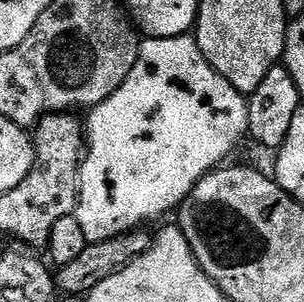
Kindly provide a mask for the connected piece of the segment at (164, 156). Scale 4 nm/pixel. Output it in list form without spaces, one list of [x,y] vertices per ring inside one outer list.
[[[193,36],[184,37],[151,37],[143,40],[138,46],[138,58],[136,59],[136,67],[132,67],[132,71],[128,75],[128,79],[124,79],[124,83],[120,83],[120,87],[108,99],[104,99],[104,103],[100,103],[95,109],[89,110],[87,120],[84,125],[84,136],[87,146],[84,150],[84,160],[82,169],[78,172],[78,207],[76,216],[80,227],[84,230],[87,242],[91,241],[111,241],[113,237],[119,237],[121,233],[128,233],[139,228],[141,221],[150,221],[153,217],[158,217],[161,213],[173,210],[182,204],[182,200],[192,191],[194,184],[202,178],[206,173],[210,173],[214,169],[219,168],[223,164],[222,161],[238,144],[241,143],[242,137],[247,136],[248,130],[248,107],[246,106],[247,98],[240,91],[236,91],[236,87],[232,87],[232,83],[228,83],[228,79],[224,79],[224,75],[217,73],[204,59],[204,55],[200,51],[197,40]]]

